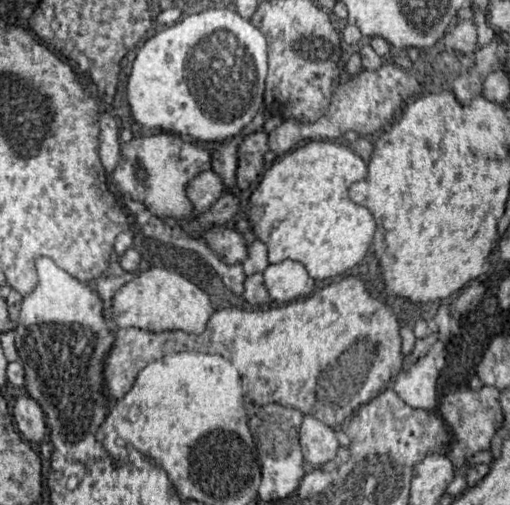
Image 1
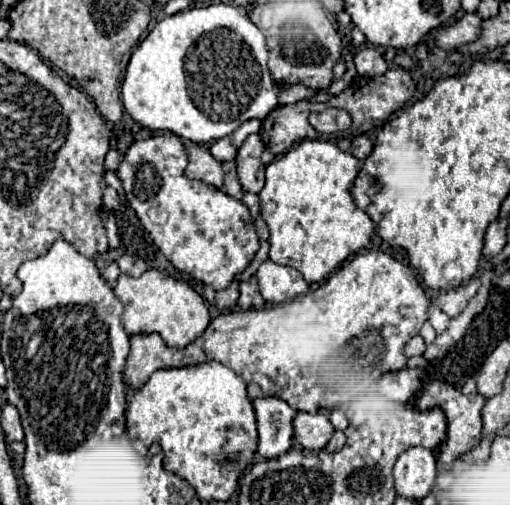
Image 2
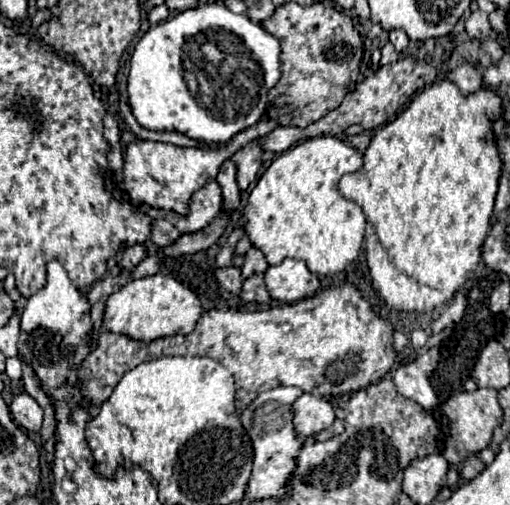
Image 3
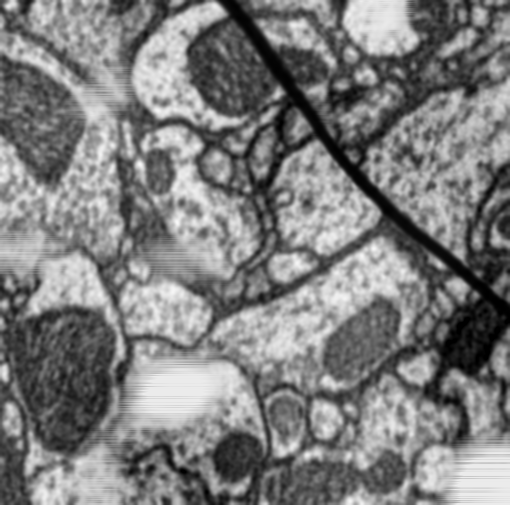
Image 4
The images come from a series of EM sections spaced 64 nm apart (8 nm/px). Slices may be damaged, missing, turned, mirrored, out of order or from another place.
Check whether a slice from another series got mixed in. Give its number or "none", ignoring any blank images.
none

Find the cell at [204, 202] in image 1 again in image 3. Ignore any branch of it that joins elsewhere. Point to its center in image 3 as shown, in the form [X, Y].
[205, 205]

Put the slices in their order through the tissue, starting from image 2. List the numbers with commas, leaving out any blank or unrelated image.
2, 4, 1, 3

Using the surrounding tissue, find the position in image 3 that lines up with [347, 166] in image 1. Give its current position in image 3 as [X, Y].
[341, 159]

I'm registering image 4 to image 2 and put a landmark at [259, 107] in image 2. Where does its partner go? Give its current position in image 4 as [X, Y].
[277, 99]

